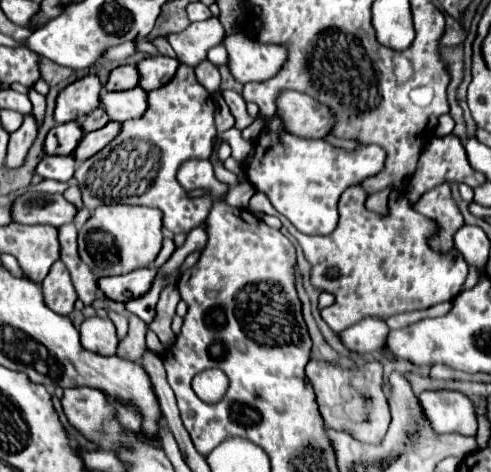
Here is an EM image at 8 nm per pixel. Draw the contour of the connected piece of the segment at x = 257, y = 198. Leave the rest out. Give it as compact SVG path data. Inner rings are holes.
M254 192L254 196L250 198L248 208L254 210L254 212L266 212L266 214L278 216L278 212L274 212L274 206L270 204L270 200L268 200L268 196L264 192Z

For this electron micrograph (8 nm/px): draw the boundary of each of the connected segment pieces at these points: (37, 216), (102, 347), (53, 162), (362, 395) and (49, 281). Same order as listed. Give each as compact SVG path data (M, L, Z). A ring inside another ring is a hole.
M26 194L12 202L14 222L50 224L54 228L74 220L78 208L62 194Z
M86 318L80 326L80 338L82 346L90 352L110 356L116 354L118 338L116 338L116 326L110 318Z
M44 156L36 166L36 174L58 182L68 182L74 176L74 168L76 168L74 156Z
M308 362L306 378L314 388L318 410L330 428L344 430L364 444L382 444L390 426L390 408L382 392L380 362L370 362L356 370L340 370L326 362Z
M56 260L52 264L46 280L42 282L42 290L44 290L46 306L52 308L56 314L68 316L74 310L76 290L72 286L72 280L70 280L66 266L60 260Z

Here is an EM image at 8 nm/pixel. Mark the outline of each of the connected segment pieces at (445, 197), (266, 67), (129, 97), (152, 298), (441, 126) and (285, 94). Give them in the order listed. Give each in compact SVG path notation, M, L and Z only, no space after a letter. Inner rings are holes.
M440 184L440 186L432 188L430 192L424 192L420 196L420 200L412 204L412 208L428 218L434 218L440 224L440 232L436 238L430 240L430 246L434 250L442 250L442 252L450 250L454 246L452 234L464 224L462 214L450 196L450 186Z
M228 34L222 44L228 50L228 68L242 84L272 78L286 60L286 50L282 46L258 44L246 34Z
M138 86L122 92L102 92L100 102L114 122L126 122L130 118L142 116L146 110L146 92Z
M154 282L146 294L142 294L140 298L134 298L134 300L126 302L126 308L132 314L140 316L146 324L152 324L154 322L154 316L156 316L156 302L158 302L160 292L162 292L162 284Z
M444 114L444 116L440 118L438 126L436 126L436 136L446 136L446 134L450 134L450 132L454 130L454 126L456 126L456 122L452 120L452 116L450 116L450 114Z
M282 90L276 98L276 116L292 136L324 138L334 120L324 104L318 104L308 94Z

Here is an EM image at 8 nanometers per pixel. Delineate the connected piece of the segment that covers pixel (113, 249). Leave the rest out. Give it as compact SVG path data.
M98 206L78 230L78 252L96 278L150 268L162 248L162 214L146 206Z

